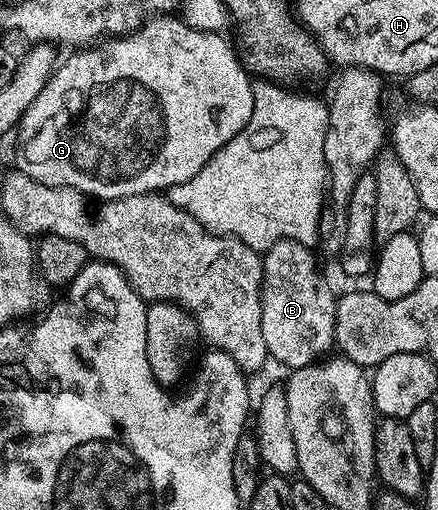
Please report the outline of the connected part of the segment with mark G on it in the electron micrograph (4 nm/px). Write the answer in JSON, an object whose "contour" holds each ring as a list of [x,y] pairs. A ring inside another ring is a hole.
{"contour":[[[156,16],[144,22],[132,34],[112,37],[98,48],[83,48],[78,52],[68,53],[71,55],[64,62],[62,59],[61,64],[56,65],[49,84],[45,84],[45,88],[41,88],[41,96],[37,96],[33,104],[29,104],[25,116],[19,121],[17,127],[19,146],[23,149],[24,160],[27,161],[24,166],[21,166],[22,173],[33,176],[33,180],[41,184],[68,186],[80,190],[82,194],[95,200],[166,192],[177,184],[185,184],[185,180],[193,180],[193,176],[197,176],[197,172],[205,168],[207,161],[222,146],[229,144],[229,140],[233,140],[233,136],[237,136],[237,132],[241,132],[245,124],[249,124],[249,116],[253,116],[253,88],[251,87],[253,78],[247,67],[243,65],[236,47],[232,43],[230,46],[223,39],[222,33],[195,30],[180,17],[179,19],[175,17]]]}

